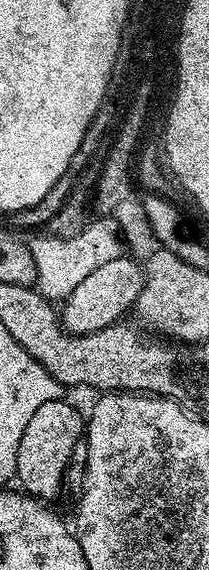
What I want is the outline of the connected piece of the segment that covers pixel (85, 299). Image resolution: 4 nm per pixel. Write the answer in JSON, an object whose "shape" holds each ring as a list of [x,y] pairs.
{"shape":[[[128,257],[108,261],[107,265],[94,269],[81,284],[71,289],[59,311],[61,326],[78,335],[90,335],[99,329],[107,329],[113,323],[122,322],[128,316],[125,314],[136,308],[144,284],[145,273],[140,262],[136,263]]]}

